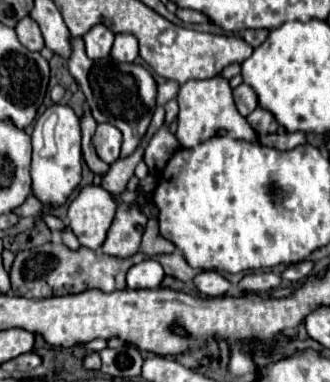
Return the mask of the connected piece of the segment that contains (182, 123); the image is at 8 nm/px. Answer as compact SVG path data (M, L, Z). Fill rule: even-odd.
M213 77L213 79L205 79L205 81L187 81L185 85L181 85L177 101L179 101L179 115L177 115L175 135L181 143L181 147L193 149L199 143L209 141L211 137L215 137L219 129L225 129L231 139L243 139L243 141L249 141L249 143L259 143L259 139L257 139L255 131L251 129L251 125L237 111L227 79ZM199 125L203 127L201 133L199 133Z

